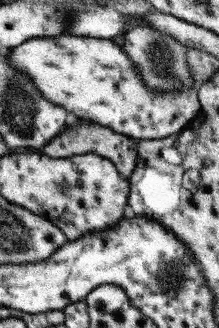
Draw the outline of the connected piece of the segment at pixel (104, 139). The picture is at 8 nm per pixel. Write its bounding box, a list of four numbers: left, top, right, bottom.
[42,117,136,178]

